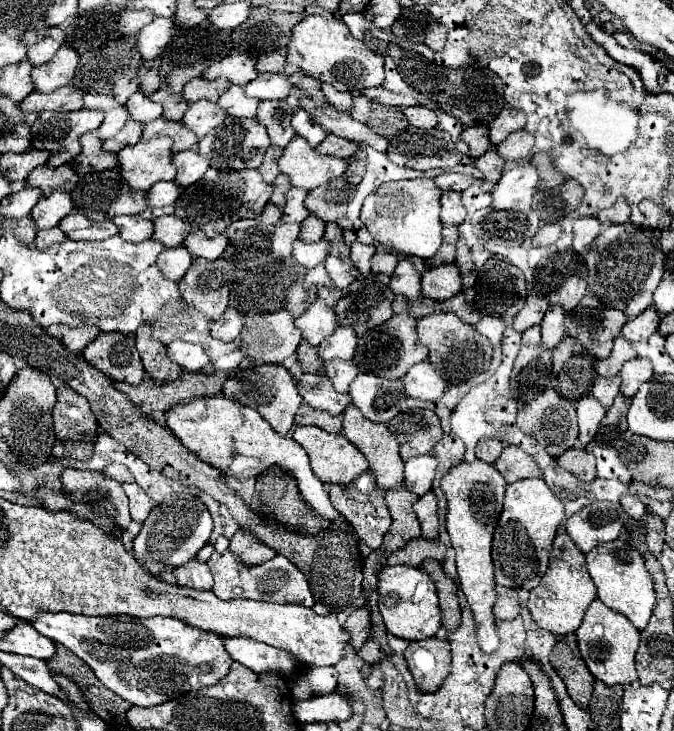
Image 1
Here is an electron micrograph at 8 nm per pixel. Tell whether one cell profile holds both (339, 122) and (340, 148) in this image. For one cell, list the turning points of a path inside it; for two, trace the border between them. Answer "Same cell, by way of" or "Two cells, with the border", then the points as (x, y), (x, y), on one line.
Two cells, with the border (327, 134), (335, 134), (340, 138), (351, 140), (355, 143), (360, 143), (362, 146)

